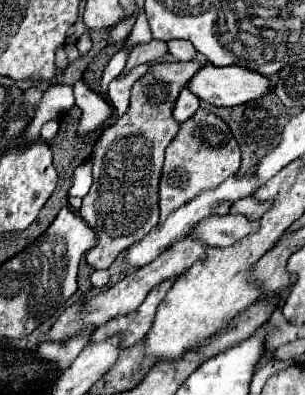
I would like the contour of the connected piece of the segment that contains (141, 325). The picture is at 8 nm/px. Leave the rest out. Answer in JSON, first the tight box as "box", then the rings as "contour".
{"box":[90,278,176,350],"contour":[[[176,278],[164,280],[162,284],[158,284],[156,288],[152,288],[152,292],[146,296],[146,300],[140,304],[140,308],[136,312],[124,314],[124,316],[116,316],[112,320],[108,320],[104,326],[100,326],[90,342],[96,340],[106,340],[108,336],[114,336],[116,332],[122,334],[122,350],[134,346],[140,338],[144,338],[148,334],[148,330],[152,328],[154,322],[154,314],[158,304],[164,300],[166,292],[172,288]]]}

